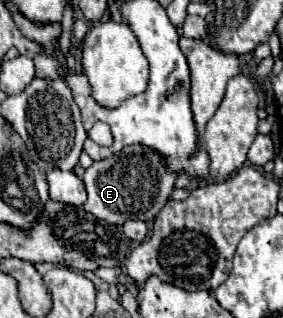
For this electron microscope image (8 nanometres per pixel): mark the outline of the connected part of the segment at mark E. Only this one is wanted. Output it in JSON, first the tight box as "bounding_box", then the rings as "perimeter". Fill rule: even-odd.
{"bounding_box":[83,148,177,224],"perimeter":[[[123,148],[123,152],[119,152],[113,162],[93,162],[93,166],[85,170],[83,184],[89,198],[83,208],[107,224],[123,224],[127,220],[153,222],[157,212],[167,202],[175,178],[177,176],[171,176],[171,172],[163,168],[163,160],[159,160],[151,148]]]}

